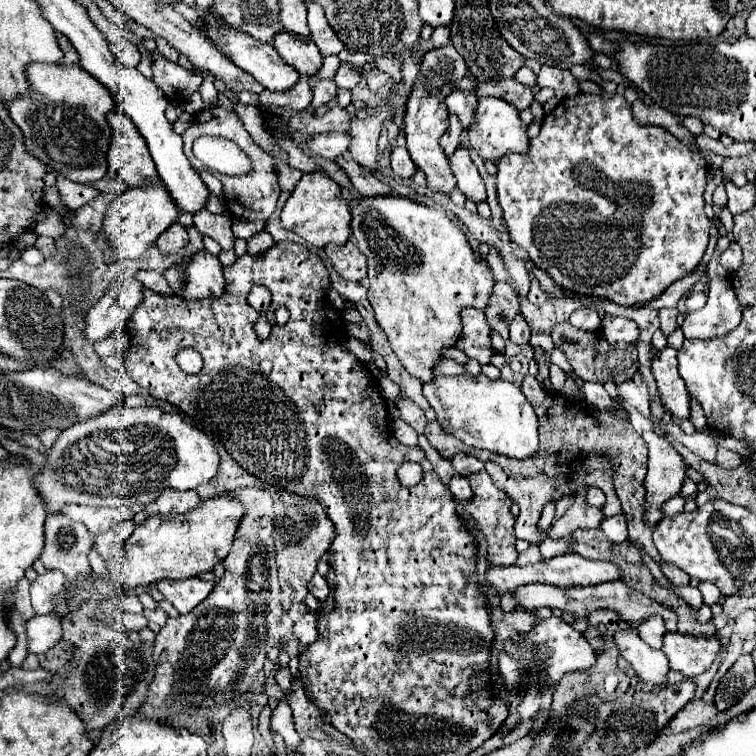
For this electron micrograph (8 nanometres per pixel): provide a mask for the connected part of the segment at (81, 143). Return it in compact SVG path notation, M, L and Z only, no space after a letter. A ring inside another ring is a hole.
M26 64L30 94L6 102L6 108L24 134L26 150L40 162L66 176L72 182L100 180L108 170L106 152L110 152L108 112L114 108L110 90L82 72L78 64Z

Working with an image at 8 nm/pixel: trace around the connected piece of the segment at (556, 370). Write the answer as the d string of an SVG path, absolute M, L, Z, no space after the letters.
M555 364L549 365L550 381L553 388L557 391L561 391L566 381L566 373Z

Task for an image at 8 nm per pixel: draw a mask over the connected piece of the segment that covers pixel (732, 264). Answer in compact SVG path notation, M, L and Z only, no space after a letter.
M732 242L732 244L724 250L720 262L722 262L722 266L724 266L728 272L738 270L738 266L742 264L742 248L740 248L736 242Z

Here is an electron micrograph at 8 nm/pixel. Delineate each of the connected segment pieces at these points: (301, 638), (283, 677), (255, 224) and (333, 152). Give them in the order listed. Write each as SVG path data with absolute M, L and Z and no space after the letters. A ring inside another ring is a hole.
M316 612L304 614L304 616L296 622L294 632L296 632L298 642L300 642L302 646L312 644L312 642L318 638L318 614L316 614Z
M280 668L278 672L276 672L276 682L278 682L278 686L282 688L282 692L284 694L290 694L292 692L292 686L294 686L294 678L292 678L292 672L290 672L290 668Z
M235 218L232 224L232 231L236 238L242 238L248 240L256 232L260 232L265 229L265 221L248 221Z
M324 132L324 134L314 134L312 138L306 140L308 150L314 156L326 158L326 160L334 160L336 156L344 154L348 148L350 136L340 134L340 132Z

